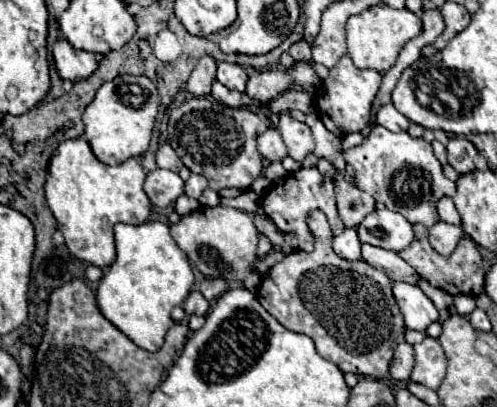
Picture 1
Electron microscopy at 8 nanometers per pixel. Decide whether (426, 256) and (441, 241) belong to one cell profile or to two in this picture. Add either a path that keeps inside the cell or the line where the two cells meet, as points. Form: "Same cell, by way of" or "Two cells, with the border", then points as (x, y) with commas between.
Two cells, with the border (428, 229), (430, 245), (443, 256), (452, 254), (465, 234)

